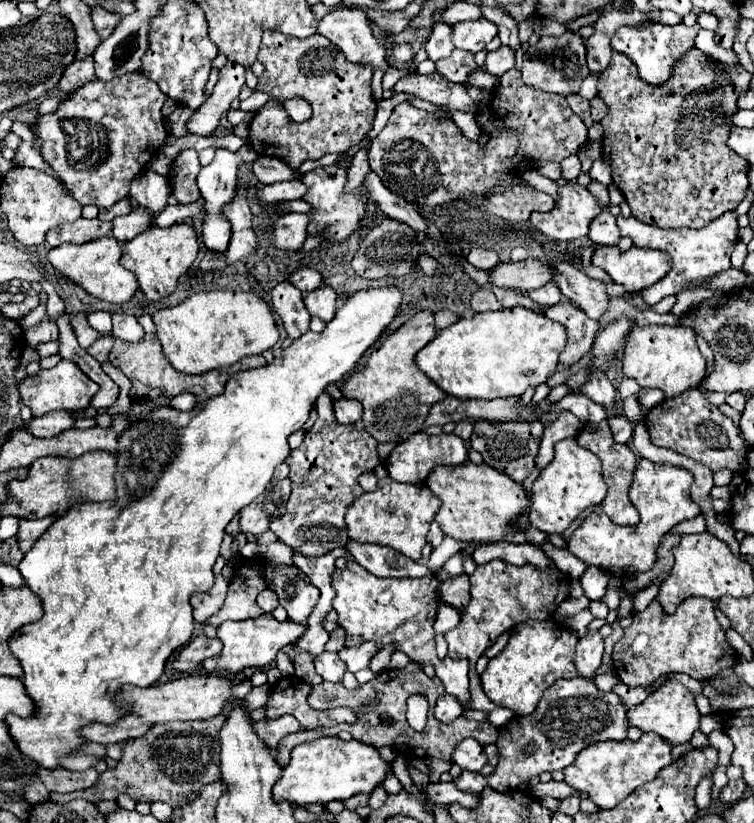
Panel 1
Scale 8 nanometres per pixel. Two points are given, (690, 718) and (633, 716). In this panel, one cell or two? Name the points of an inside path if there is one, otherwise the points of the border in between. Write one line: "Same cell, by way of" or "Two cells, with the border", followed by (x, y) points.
Same cell, by way of (681, 726), (663, 713)

